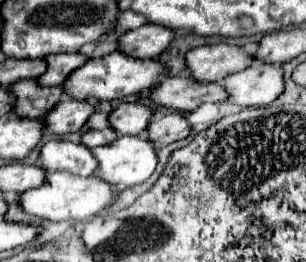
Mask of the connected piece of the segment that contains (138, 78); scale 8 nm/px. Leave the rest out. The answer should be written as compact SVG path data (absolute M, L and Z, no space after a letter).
M112 52L102 58L92 58L78 70L74 70L62 84L64 94L74 96L74 100L116 100L130 94L138 94L142 90L150 90L160 82L160 74L164 74L164 66L158 60L132 60L122 52Z

